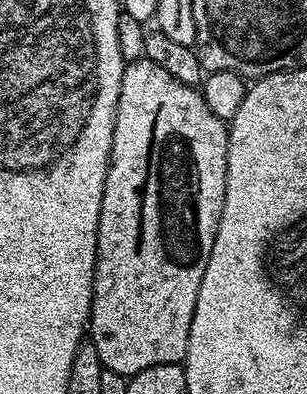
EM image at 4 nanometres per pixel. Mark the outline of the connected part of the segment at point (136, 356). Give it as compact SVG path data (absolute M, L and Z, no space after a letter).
M135 59L125 66L122 73L122 89L118 97L118 109L114 121L114 141L110 149L110 165L106 173L106 185L102 193L102 213L98 217L98 245L96 246L96 272L92 286L92 317L90 342L98 349L98 357L105 371L113 371L125 377L138 374L142 369L167 363L183 364L190 341L190 325L194 321L194 309L198 305L198 289L206 273L206 261L210 261L210 249L214 249L214 237L218 233L218 221L222 217L222 205L226 201L226 157L228 156L228 129L225 120L210 113L203 94L196 87L172 79L162 65L149 59Z

